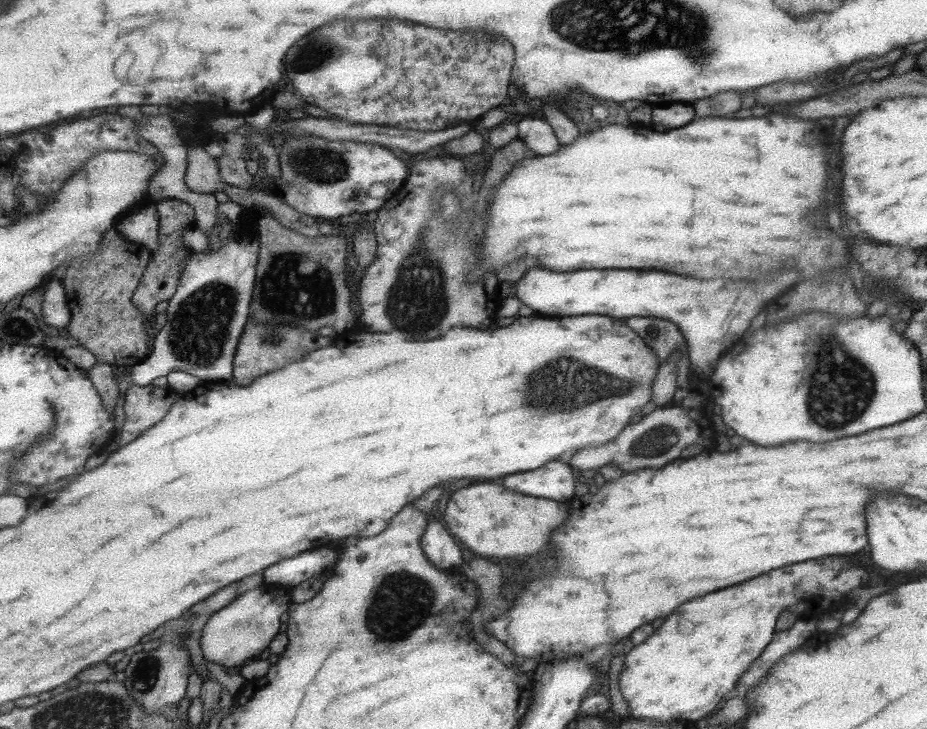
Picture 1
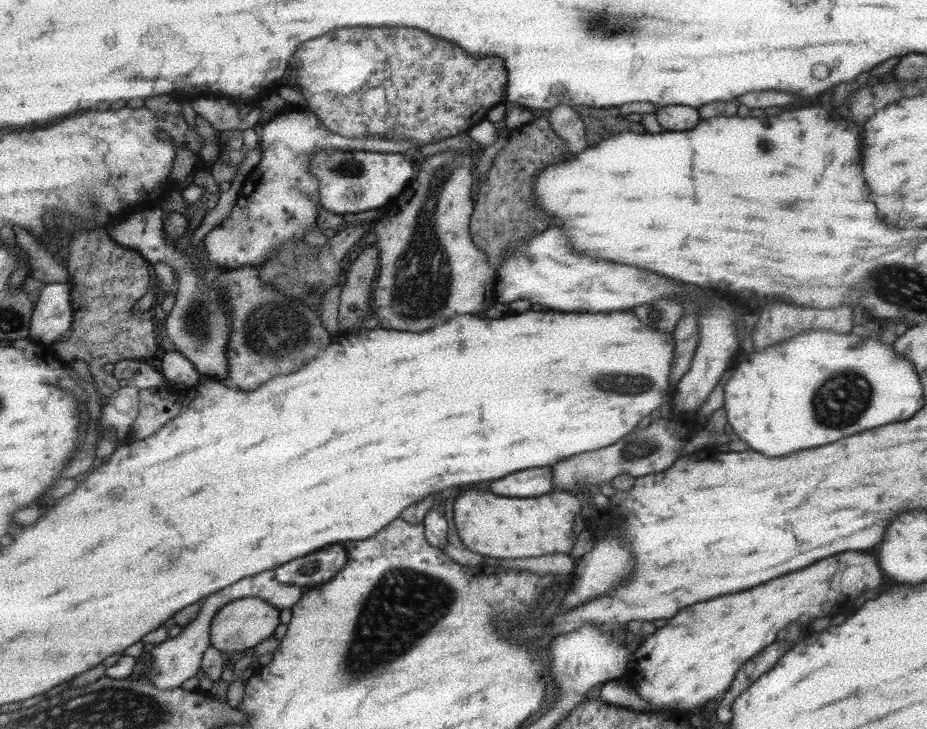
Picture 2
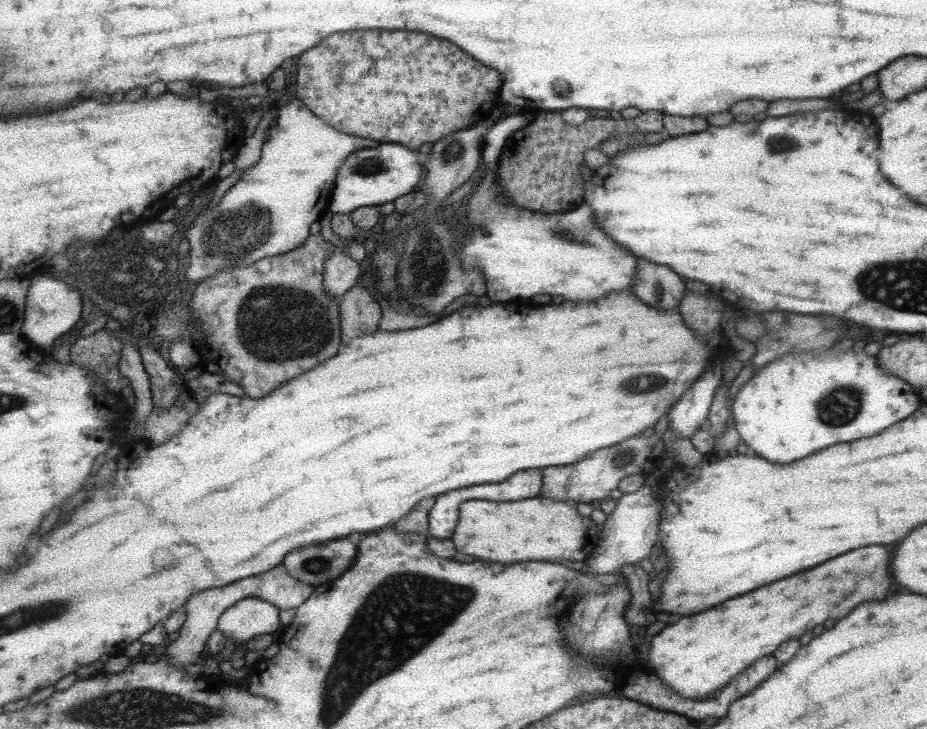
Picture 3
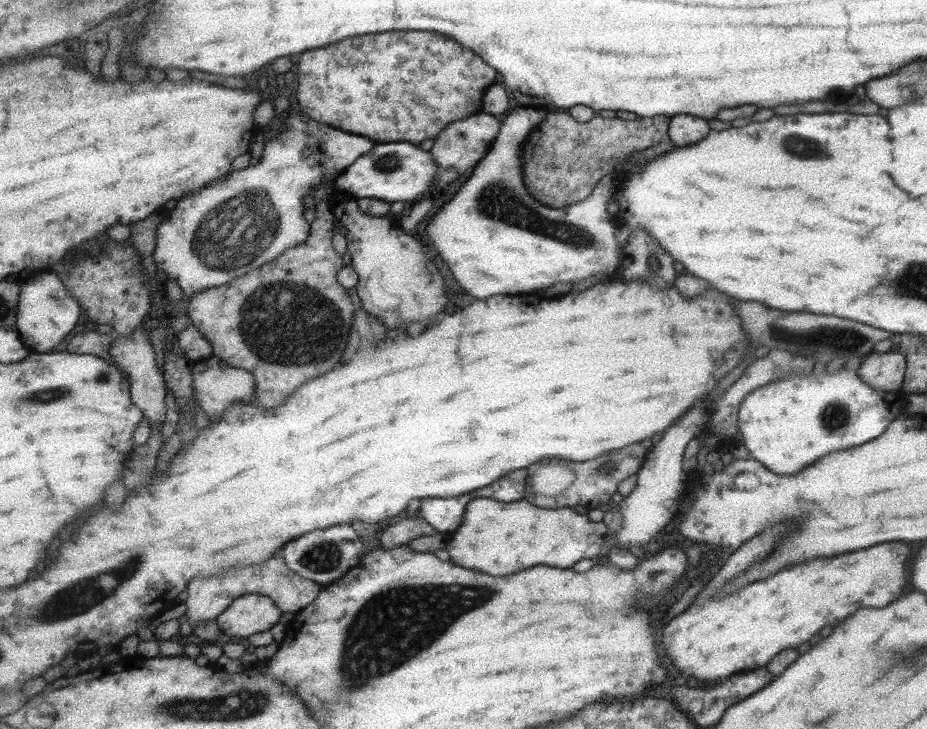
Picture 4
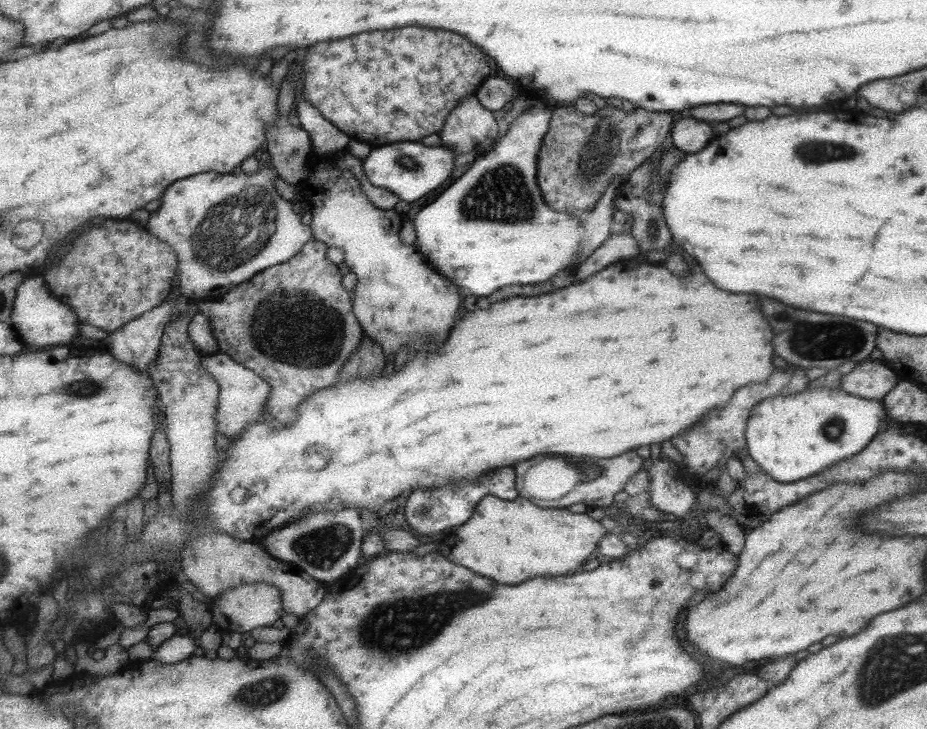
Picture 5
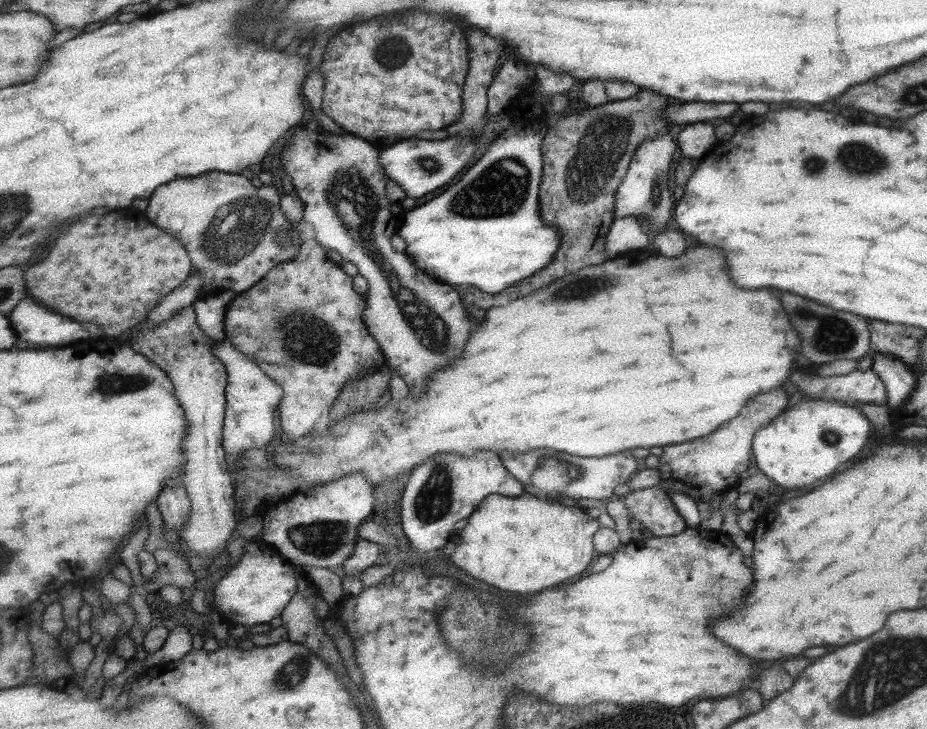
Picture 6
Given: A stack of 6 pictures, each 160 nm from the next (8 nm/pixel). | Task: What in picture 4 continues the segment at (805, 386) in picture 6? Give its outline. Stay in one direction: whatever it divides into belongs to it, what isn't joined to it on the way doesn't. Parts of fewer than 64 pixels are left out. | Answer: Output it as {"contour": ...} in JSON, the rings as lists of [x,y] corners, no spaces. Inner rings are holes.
{"contour":[[[886,351],[869,353],[856,370],[856,375],[873,390],[899,390],[904,379],[906,364],[902,354]]]}

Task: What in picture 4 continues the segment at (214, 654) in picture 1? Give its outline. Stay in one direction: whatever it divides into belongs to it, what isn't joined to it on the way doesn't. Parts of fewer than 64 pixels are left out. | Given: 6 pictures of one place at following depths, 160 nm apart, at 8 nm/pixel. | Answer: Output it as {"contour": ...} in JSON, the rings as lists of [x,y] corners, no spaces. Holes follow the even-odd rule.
{"contour":[[[245,594],[220,614],[216,621],[229,636],[247,638],[257,632],[267,632],[281,620],[281,607],[267,595]]]}

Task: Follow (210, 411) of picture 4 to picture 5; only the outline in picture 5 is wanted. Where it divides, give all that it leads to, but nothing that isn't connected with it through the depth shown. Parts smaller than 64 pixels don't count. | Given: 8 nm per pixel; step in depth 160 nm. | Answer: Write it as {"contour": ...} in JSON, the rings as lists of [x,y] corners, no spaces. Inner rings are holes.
{"contour":[[[220,351],[204,357],[205,368],[220,382],[220,410],[217,413],[219,431],[230,441],[240,438],[249,425],[260,424],[263,412],[267,409],[273,387],[249,367],[237,362],[231,355]]]}

